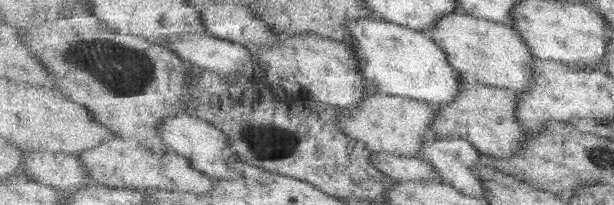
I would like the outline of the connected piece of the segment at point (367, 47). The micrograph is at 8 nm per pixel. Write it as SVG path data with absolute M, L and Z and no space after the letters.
M378 16L358 18L350 22L348 29L354 36L351 46L357 51L360 71L375 89L438 106L456 99L466 77L451 64L445 49L428 32L387 22Z

